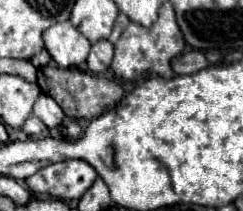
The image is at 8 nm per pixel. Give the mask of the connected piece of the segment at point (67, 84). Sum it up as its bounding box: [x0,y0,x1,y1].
[38,67,124,119]

